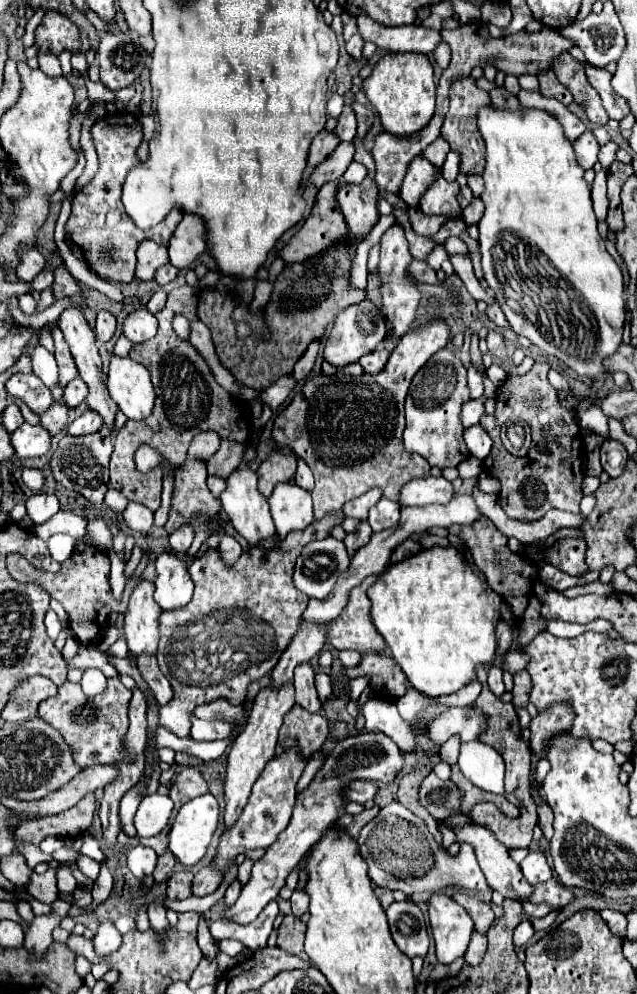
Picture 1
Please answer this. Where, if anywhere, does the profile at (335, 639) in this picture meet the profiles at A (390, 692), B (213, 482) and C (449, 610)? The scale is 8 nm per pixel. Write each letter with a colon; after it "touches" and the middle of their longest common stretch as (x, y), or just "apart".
A: touches (373, 650)
B: apart
C: touches (371, 616)

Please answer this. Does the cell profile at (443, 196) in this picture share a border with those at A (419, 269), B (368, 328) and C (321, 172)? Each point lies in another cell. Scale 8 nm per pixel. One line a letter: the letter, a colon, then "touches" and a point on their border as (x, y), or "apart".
A: apart
B: apart
C: apart

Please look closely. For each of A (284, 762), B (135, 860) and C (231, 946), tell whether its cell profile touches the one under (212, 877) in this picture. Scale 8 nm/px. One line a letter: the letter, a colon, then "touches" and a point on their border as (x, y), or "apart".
A: touches (216, 869)
B: apart
C: apart

